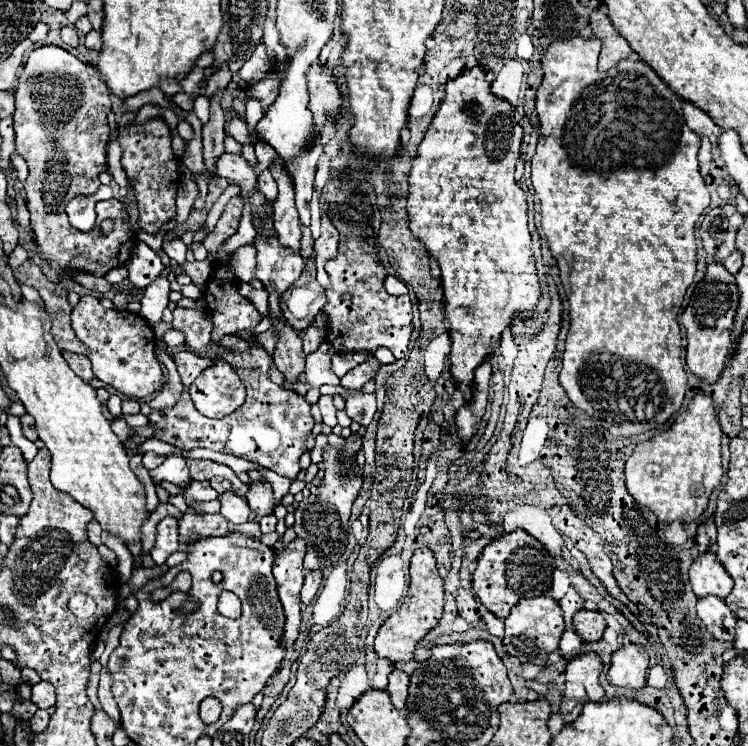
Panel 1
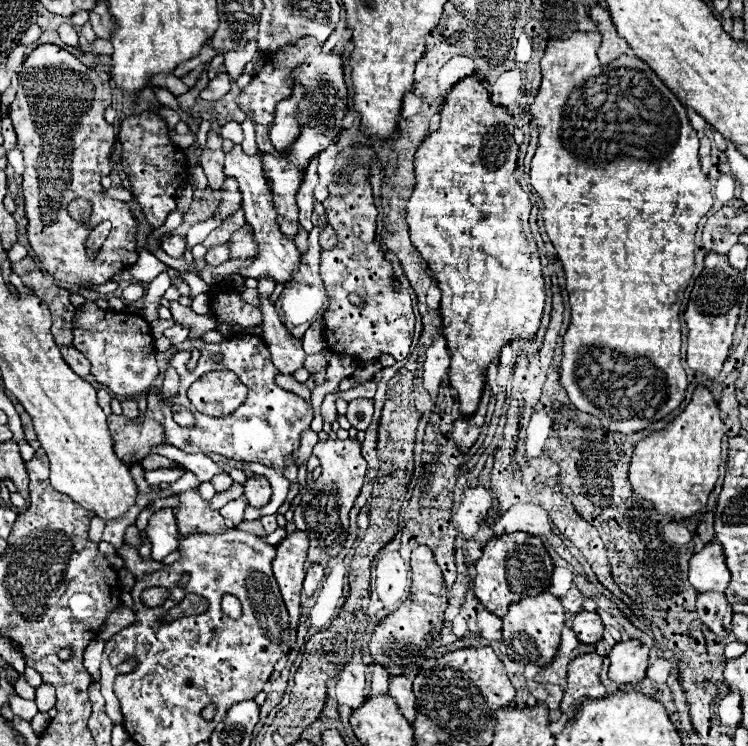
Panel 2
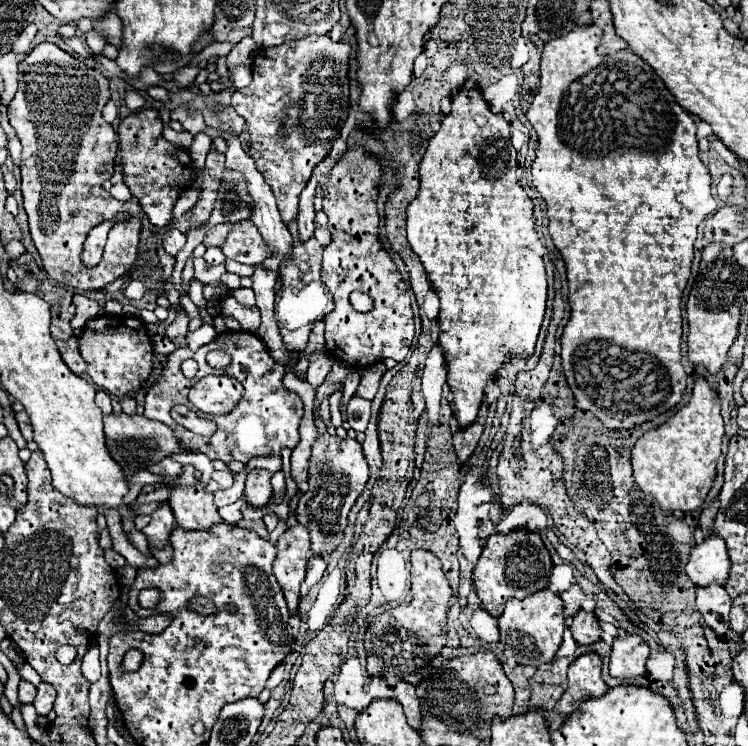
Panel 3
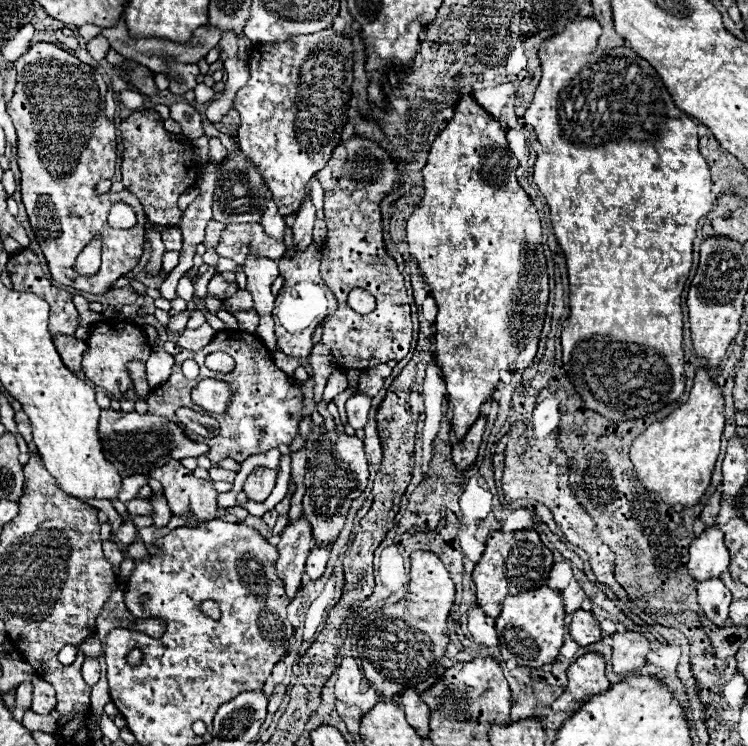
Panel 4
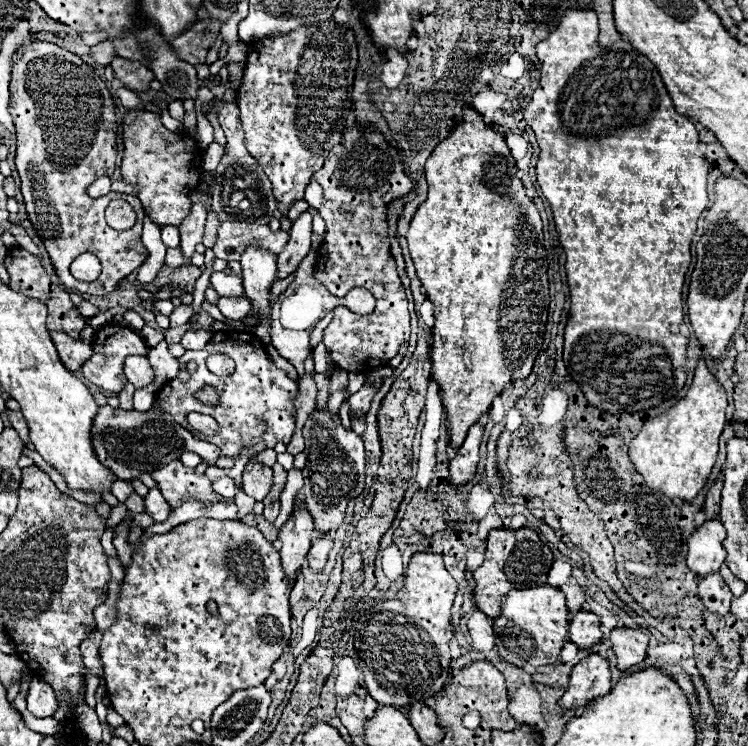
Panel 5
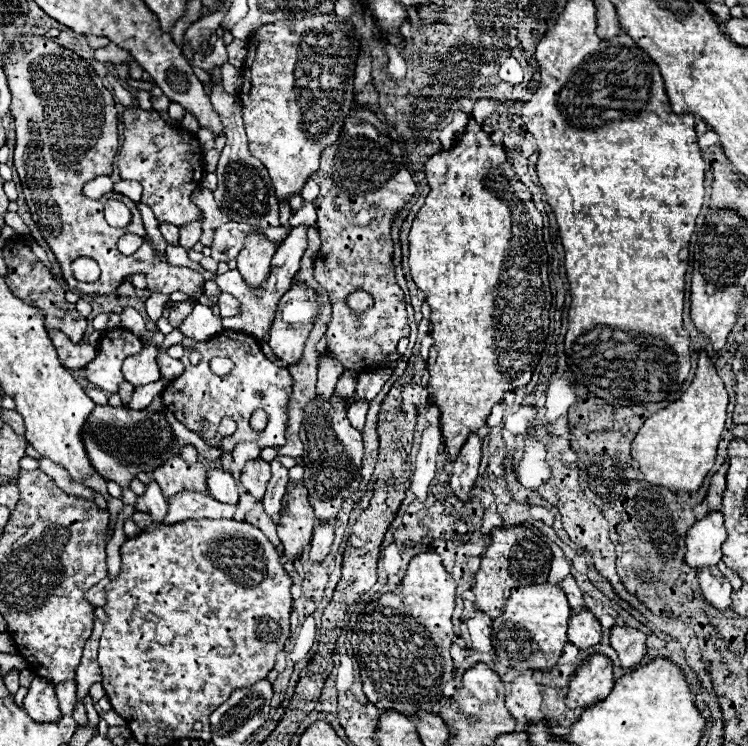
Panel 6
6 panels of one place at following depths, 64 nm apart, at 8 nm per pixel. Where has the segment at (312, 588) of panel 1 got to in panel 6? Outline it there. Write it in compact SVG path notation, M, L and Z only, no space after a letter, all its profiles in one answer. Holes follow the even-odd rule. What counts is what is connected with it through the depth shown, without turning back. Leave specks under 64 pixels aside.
M320 522L320 524L314 528L314 534L312 534L310 560L312 560L312 562L322 562L322 560L326 558L326 554L330 552L332 540L334 540L334 528L332 528L332 524Z

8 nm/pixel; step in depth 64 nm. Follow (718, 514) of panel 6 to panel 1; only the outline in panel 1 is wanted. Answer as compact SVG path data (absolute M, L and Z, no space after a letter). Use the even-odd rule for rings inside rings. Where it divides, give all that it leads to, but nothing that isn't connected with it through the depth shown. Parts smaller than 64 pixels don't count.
M716 552L700 554L690 566L690 584L696 596L726 598L732 592L732 578L716 558Z

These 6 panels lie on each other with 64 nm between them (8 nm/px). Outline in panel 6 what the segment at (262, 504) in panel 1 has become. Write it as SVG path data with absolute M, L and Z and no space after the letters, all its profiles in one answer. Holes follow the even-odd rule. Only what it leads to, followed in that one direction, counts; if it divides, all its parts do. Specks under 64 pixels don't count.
M262 458L248 460L246 466L242 468L240 482L256 500L262 500L268 480L270 480L270 464L264 462Z

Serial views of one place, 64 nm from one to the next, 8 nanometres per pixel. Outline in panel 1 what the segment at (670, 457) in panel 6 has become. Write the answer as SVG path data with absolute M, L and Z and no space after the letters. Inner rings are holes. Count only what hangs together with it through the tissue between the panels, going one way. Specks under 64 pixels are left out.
M696 392L690 406L662 434L640 442L626 460L626 488L640 506L650 508L660 522L694 522L708 506L712 490L720 484L722 426L710 394Z

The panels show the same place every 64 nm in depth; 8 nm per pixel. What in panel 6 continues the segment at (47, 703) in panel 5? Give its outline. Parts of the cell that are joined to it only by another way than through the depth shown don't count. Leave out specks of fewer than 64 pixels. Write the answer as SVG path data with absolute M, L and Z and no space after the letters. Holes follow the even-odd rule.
M34 678L24 698L24 710L36 722L56 722L62 718L60 702L54 694L54 684L44 678Z

